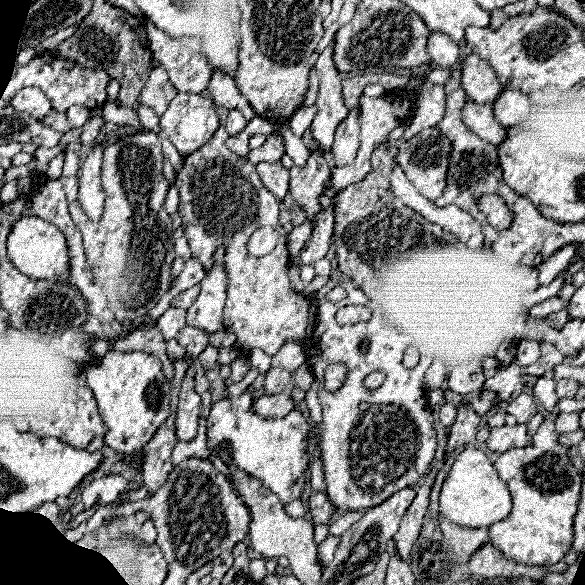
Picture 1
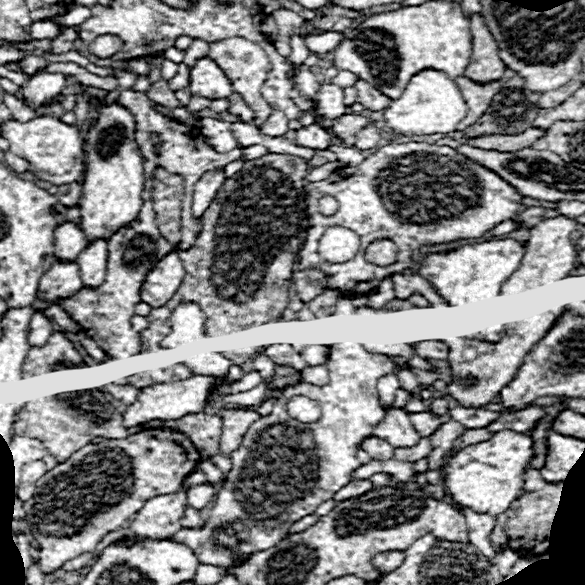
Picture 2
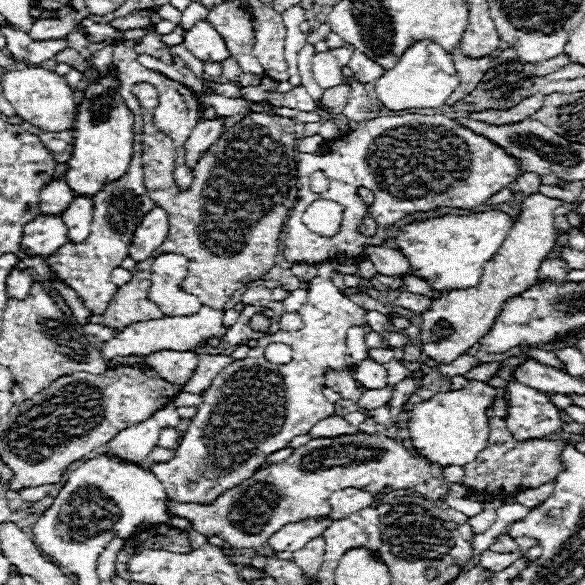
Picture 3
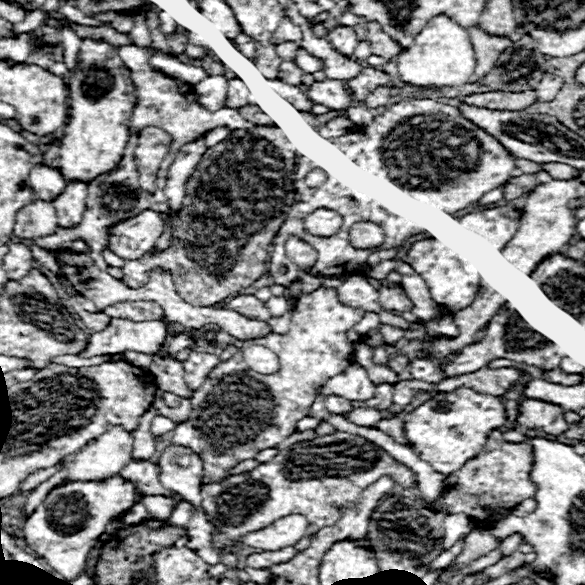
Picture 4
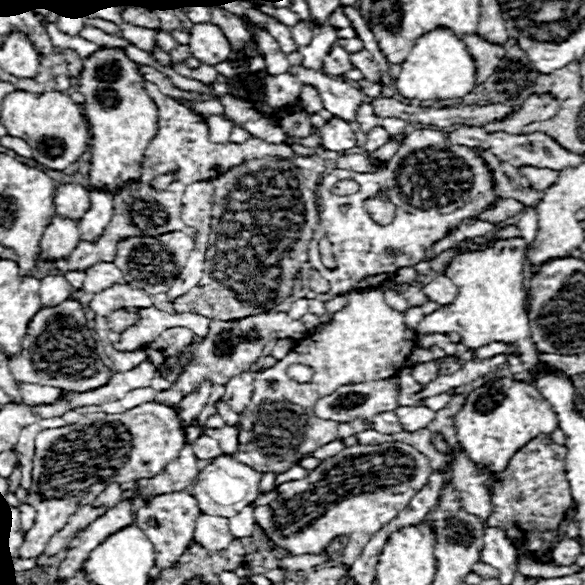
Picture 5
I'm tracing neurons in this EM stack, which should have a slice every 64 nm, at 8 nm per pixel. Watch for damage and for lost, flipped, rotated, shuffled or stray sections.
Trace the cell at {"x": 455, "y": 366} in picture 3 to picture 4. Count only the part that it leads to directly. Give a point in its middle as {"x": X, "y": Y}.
{"x": 423, "y": 369}

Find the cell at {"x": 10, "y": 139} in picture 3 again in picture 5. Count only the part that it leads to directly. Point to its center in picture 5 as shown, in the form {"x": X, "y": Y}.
{"x": 16, "y": 202}

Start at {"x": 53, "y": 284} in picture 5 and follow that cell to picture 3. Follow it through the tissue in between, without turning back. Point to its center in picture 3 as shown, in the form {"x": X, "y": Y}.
{"x": 20, "y": 282}

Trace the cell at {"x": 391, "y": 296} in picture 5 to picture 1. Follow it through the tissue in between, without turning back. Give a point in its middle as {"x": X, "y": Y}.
{"x": 291, "y": 354}

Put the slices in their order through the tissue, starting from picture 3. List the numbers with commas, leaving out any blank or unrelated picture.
3, 2, 4, 1, 5

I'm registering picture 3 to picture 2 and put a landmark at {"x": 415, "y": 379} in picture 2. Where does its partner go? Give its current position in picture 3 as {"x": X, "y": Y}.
{"x": 389, "y": 325}

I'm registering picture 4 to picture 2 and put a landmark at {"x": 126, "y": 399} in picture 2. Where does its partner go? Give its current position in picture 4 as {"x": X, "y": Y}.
{"x": 97, "y": 327}

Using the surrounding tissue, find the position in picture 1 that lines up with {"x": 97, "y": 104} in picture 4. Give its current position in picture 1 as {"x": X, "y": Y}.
{"x": 559, "y": 180}

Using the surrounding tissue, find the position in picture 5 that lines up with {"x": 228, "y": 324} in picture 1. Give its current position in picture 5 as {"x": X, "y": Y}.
{"x": 390, "y": 368}

